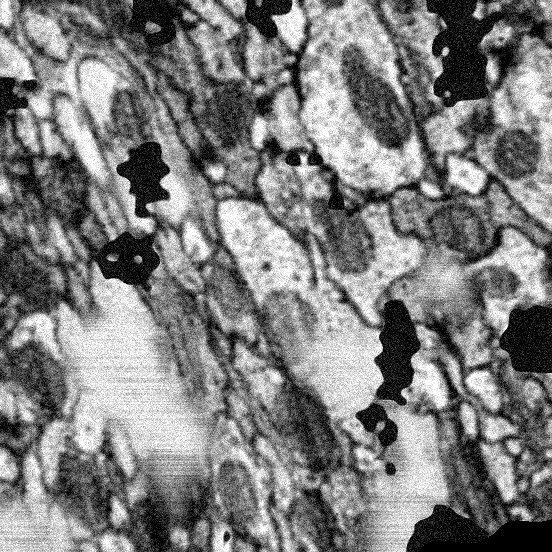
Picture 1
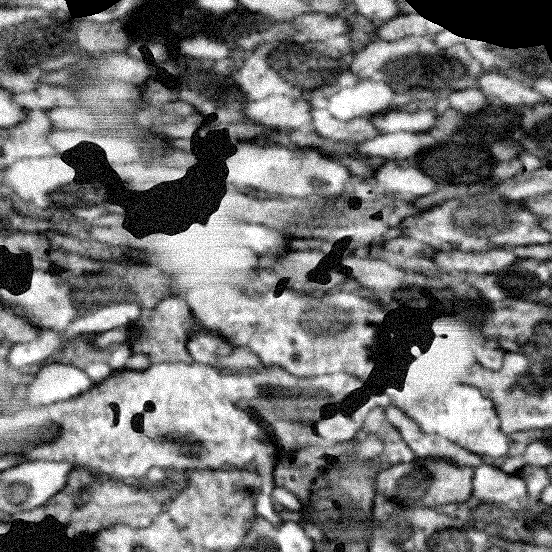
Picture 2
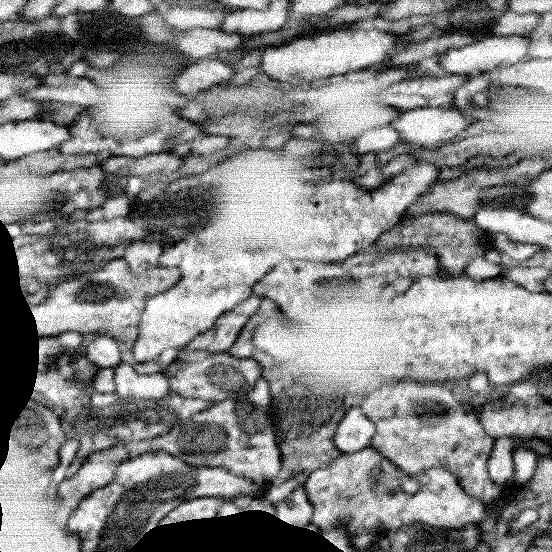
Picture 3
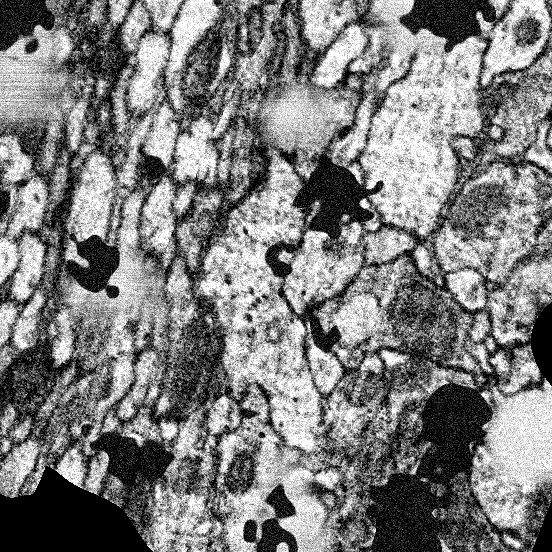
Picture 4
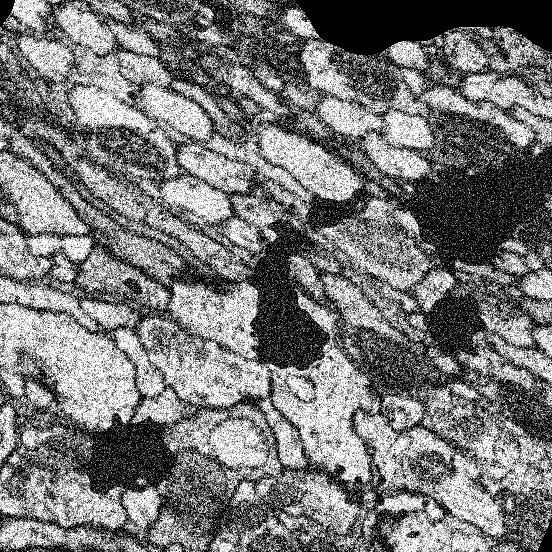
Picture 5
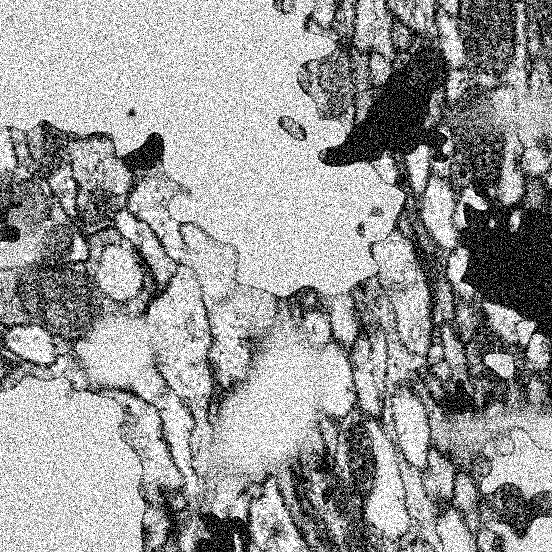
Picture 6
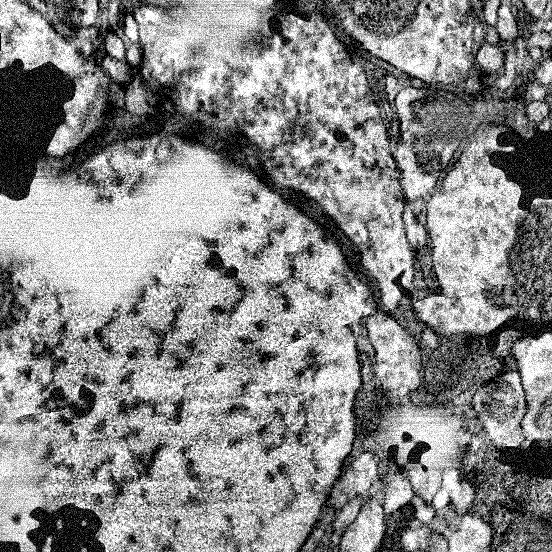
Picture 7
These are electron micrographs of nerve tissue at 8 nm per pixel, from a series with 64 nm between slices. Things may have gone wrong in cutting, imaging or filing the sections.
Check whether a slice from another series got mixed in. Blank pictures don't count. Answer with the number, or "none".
7

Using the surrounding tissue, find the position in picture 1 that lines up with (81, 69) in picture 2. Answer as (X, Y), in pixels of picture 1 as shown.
(13, 174)

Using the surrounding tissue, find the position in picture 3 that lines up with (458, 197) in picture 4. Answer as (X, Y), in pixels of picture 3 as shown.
(430, 387)

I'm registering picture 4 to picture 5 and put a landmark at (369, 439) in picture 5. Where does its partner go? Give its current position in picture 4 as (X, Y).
(264, 414)

